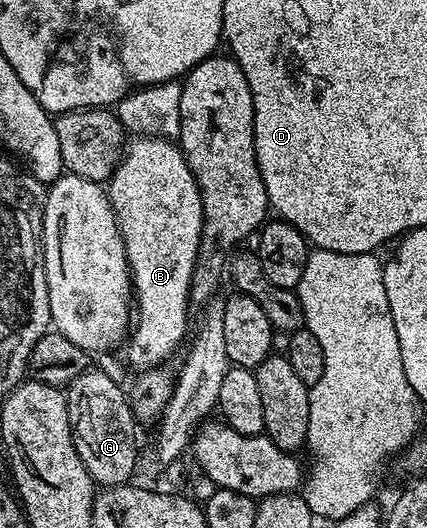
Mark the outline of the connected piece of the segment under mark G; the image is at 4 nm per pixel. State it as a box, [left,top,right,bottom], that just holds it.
[65,368,139,487]

